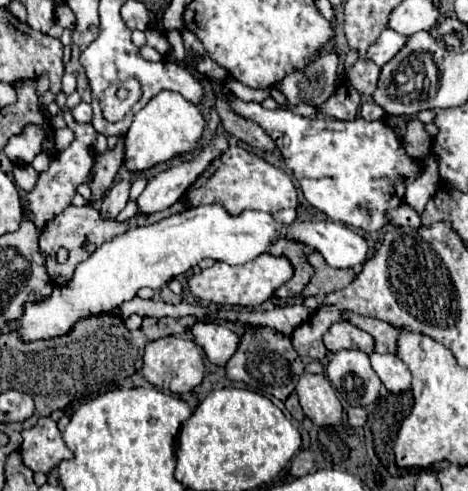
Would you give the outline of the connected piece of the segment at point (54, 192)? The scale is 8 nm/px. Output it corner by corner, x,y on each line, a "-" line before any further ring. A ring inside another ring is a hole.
63,110
63,118
67,122
67,128
75,132
75,140
71,142
71,146
63,152
59,152
59,156
55,160
51,160
51,166
47,172
39,174
39,180
37,180
37,186
27,192
25,200
27,200
27,220
35,222
35,226
41,230
49,220
53,220
53,216
57,216
59,212
63,212
69,204
71,204
71,198
77,194
77,186
79,184
87,184
91,174
93,174
93,156
91,156
91,148
93,148
93,142
97,138
97,132
95,128
91,128
91,124
79,124
69,110

